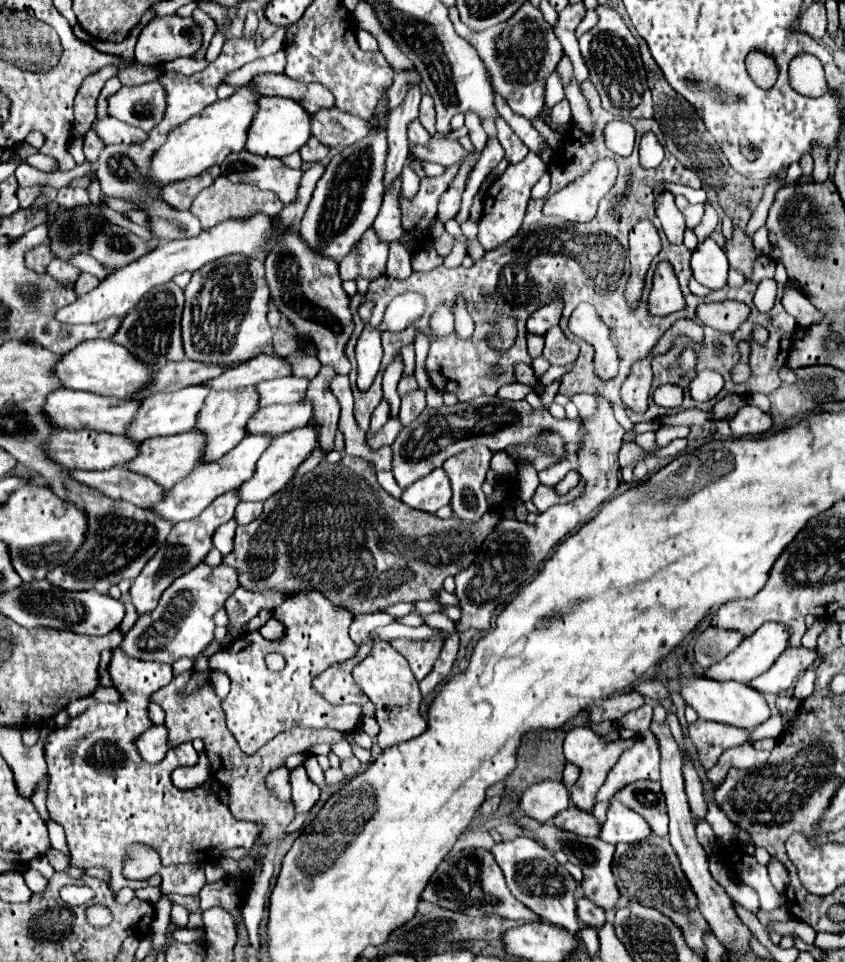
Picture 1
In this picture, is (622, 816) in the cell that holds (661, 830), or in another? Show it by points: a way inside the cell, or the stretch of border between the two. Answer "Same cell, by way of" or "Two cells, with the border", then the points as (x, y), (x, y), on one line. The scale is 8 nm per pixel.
Two cells, with the border (613, 800), (619, 801), (619, 804), (625, 805), (628, 809), (632, 809), (633, 812), (639, 813), (650, 826), (653, 834)

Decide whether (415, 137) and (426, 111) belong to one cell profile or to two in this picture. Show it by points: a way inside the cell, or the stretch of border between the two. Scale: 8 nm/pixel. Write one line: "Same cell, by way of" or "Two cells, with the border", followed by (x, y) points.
Two cells, with the border (417, 120), (420, 120), (420, 123), (426, 128), (426, 131), (428, 133), (434, 135)

